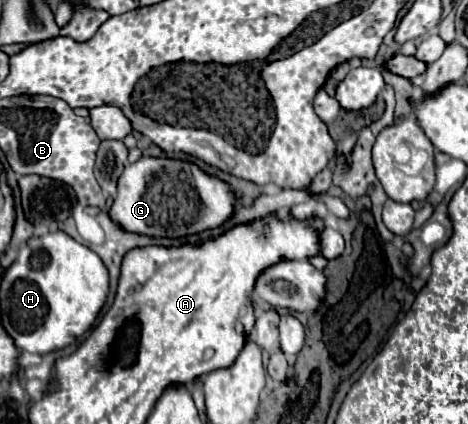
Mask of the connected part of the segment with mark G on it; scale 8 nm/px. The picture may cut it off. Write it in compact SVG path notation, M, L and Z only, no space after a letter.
M141 157L137 163L127 165L123 175L119 177L117 197L111 207L111 219L115 219L115 223L119 223L121 227L127 227L127 231L143 233L149 237L185 237L225 223L231 217L233 209L235 197L229 191L229 187L223 181L205 175L197 165L167 157L163 159Z

